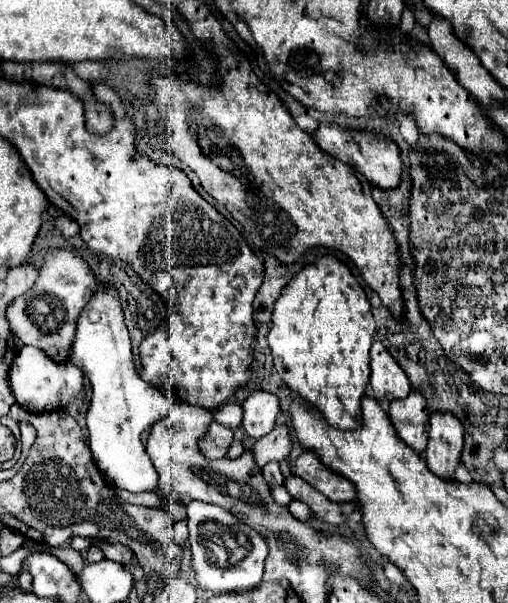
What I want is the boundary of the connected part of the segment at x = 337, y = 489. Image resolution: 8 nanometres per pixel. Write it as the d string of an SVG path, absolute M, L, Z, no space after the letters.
M305 451L291 463L293 475L307 481L311 487L315 487L319 493L323 493L333 503L349 503L355 499L355 487L349 483L349 479L329 471L329 467L323 467L323 463L317 459L313 451Z

